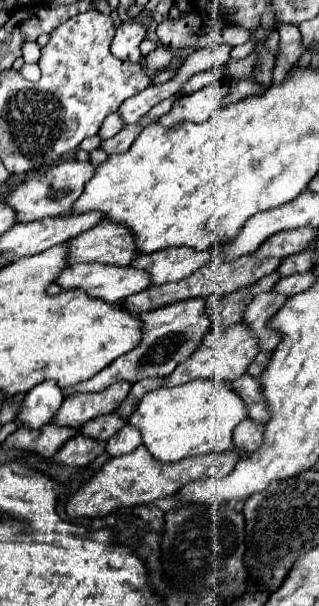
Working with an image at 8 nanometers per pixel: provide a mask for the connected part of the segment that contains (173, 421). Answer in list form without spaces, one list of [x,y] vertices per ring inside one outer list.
[[[195,379],[177,387],[161,387],[145,393],[141,405],[131,415],[129,423],[143,435],[149,453],[163,461],[173,463],[185,457],[221,453],[233,447],[233,429],[247,417],[245,401],[233,391],[229,383],[215,379]]]

